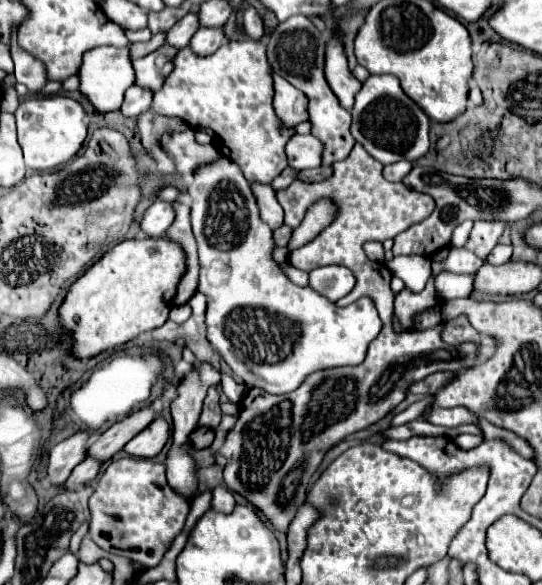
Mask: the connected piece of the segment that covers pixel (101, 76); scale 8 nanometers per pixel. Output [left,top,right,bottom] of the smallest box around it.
[77,46,133,114]

